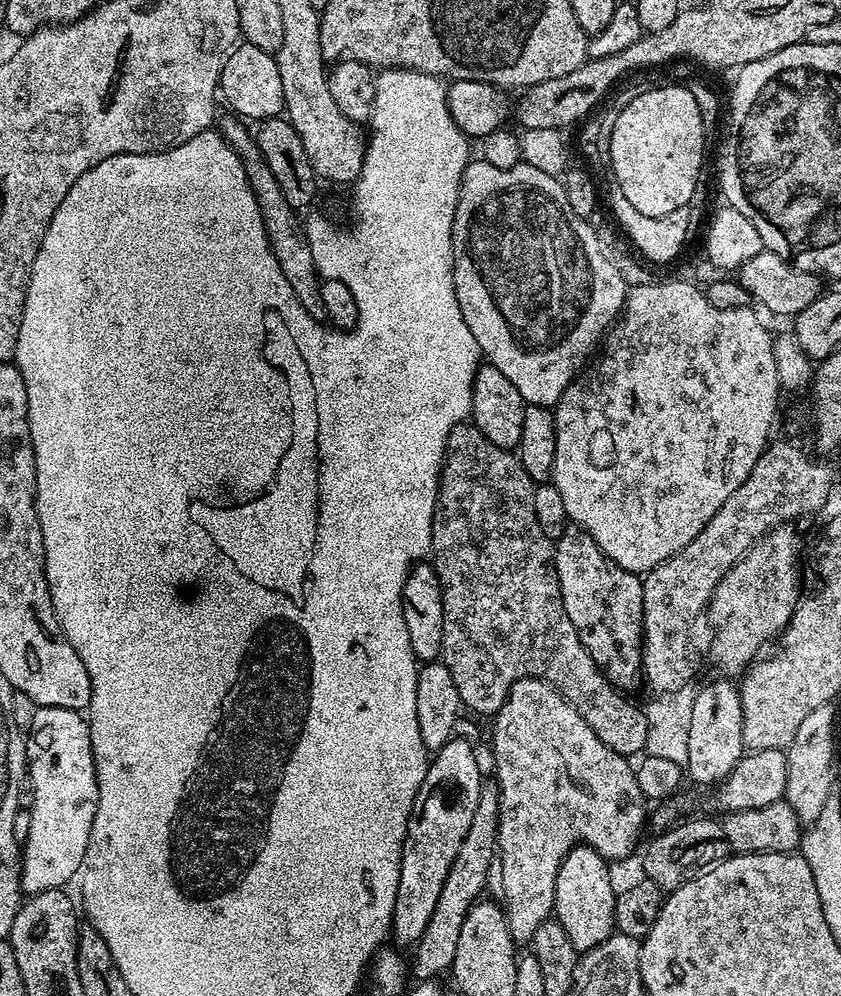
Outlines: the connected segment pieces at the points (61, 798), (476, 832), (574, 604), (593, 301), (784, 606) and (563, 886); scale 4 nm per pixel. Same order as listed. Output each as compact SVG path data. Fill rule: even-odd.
M37 707L34 714L34 722L30 730L26 733L26 773L33 780L34 794L30 809L30 815L26 822L30 826L30 834L26 842L22 845L22 859L20 862L20 887L25 893L45 892L55 888L63 889L64 884L68 884L77 879L84 863L84 855L90 842L90 826L94 826L94 814L98 810L98 782L96 781L96 767L92 757L92 743L90 742L90 730L88 729L87 719L77 709L74 708L41 708Z
M494 782L481 783L478 810L474 810L474 822L470 822L470 830L466 830L466 838L462 838L458 858L454 858L454 866L450 866L450 874L446 874L442 894L438 894L438 906L434 906L434 914L430 914L426 930L422 930L422 938L414 946L416 957L410 960L410 972L416 980L435 980L451 969L454 953L458 950L458 937L462 935L462 922L466 922L466 914L475 906L476 901L481 899L482 893L488 887L490 862L496 853L499 817L498 786Z
M575 526L569 527L562 534L562 538L555 541L556 573L562 590L562 606L566 614L570 614L570 622L574 622L574 630L578 630L578 638L582 646L594 658L597 668L603 672L612 687L617 690L636 688L642 684L642 665L640 650L644 647L644 603L642 590L644 581L637 573L622 570L600 549L586 534L584 529Z
M483 158L469 162L458 190L452 240L456 301L483 359L510 378L525 405L552 408L624 311L629 286L602 258L587 219L570 210L563 183L523 162L509 168L490 166Z
M777 526L759 542L752 545L746 555L741 556L733 568L718 582L712 591L707 611L716 619L716 637L712 640L712 660L721 668L721 673L736 678L757 659L760 647L768 639L782 633L802 599L800 592L800 572L796 569L796 532L792 526Z
M577 844L566 854L562 866L558 870L556 879L556 907L554 909L554 919L560 923L562 930L566 930L566 938L574 942L577 950L587 950L606 942L608 936L613 935L615 924L615 898L617 889L612 889L612 876L608 873L609 861L598 855L594 849L586 847L584 844Z

